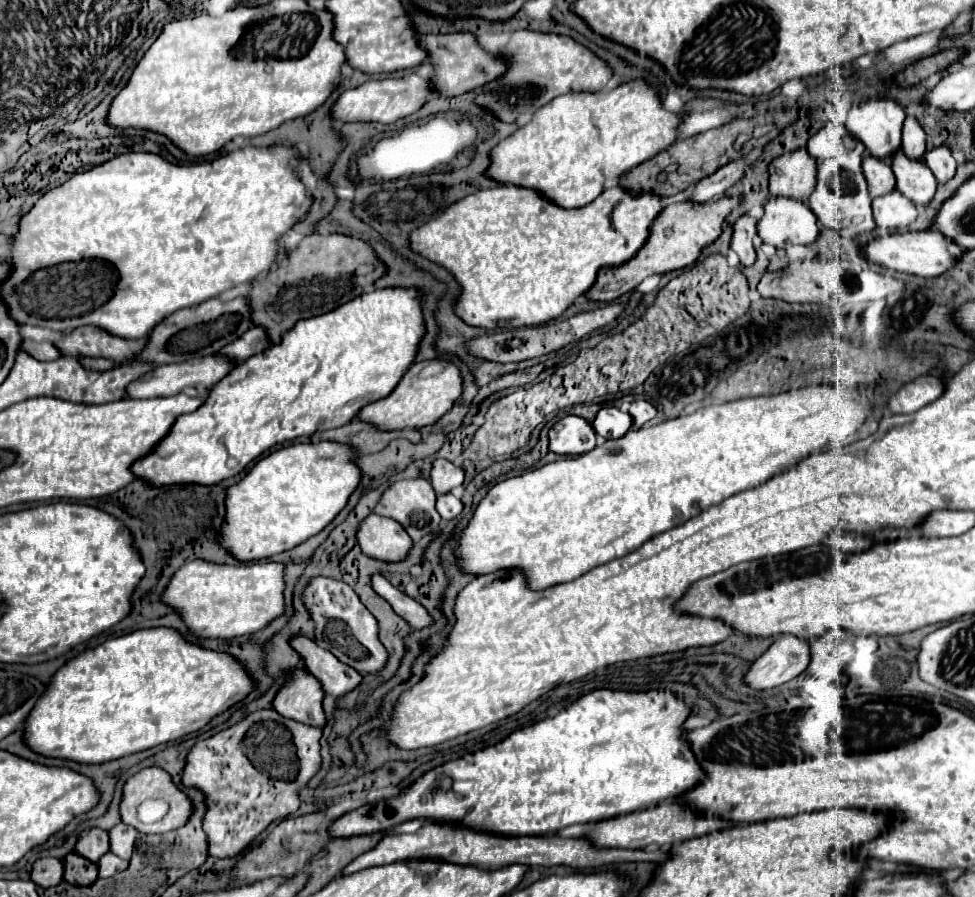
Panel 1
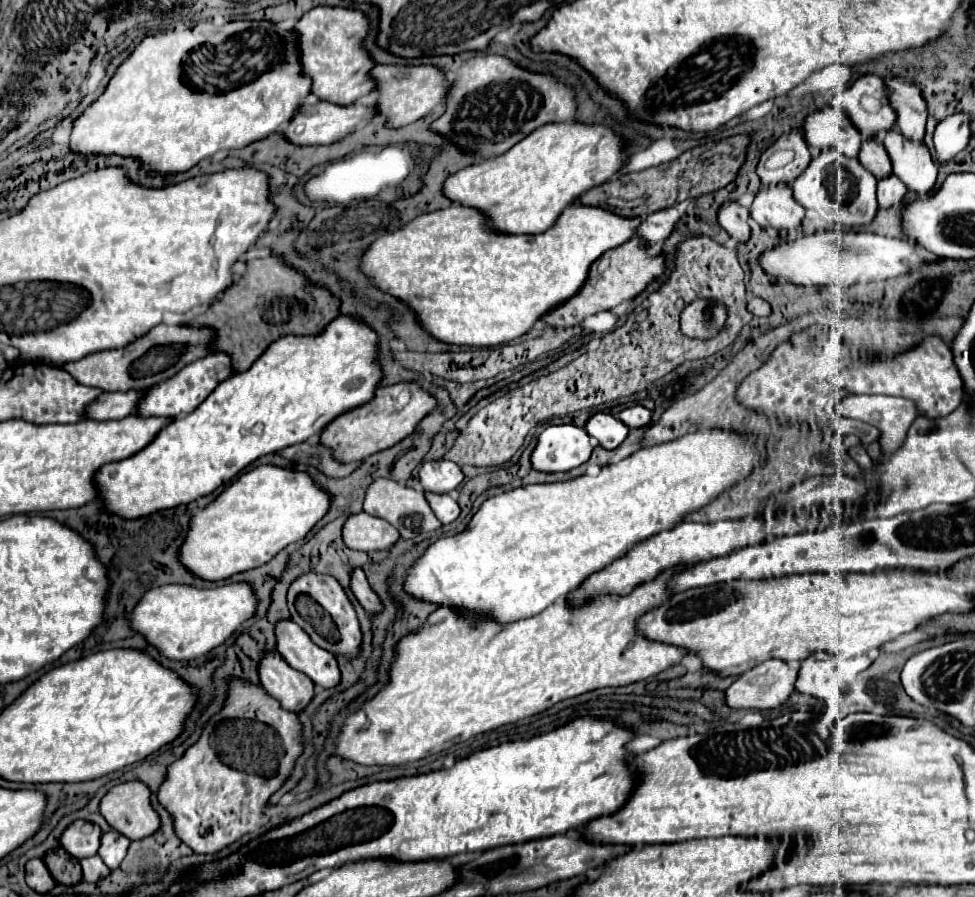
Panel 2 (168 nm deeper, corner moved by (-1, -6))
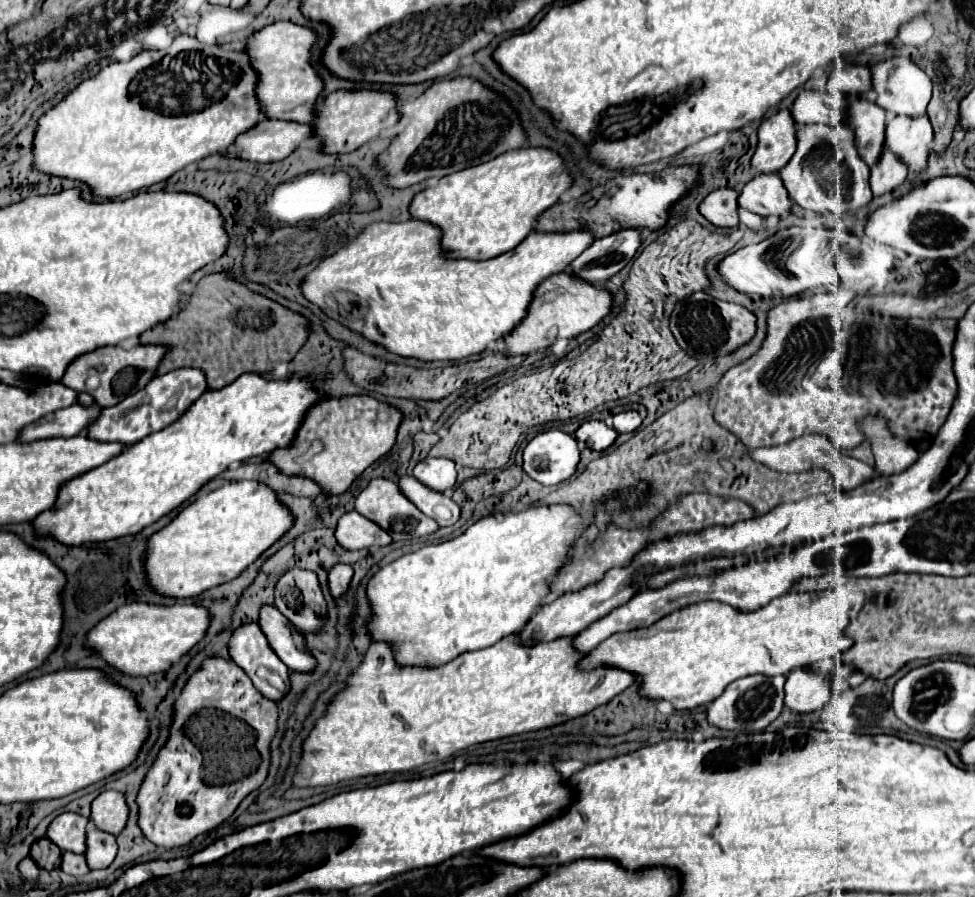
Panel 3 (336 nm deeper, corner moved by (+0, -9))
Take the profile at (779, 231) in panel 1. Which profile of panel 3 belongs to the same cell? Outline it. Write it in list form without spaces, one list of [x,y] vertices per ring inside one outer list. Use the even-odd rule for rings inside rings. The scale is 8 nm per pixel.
[[[758,174],[742,188],[738,206],[760,216],[782,216],[790,212],[792,200],[778,174]]]

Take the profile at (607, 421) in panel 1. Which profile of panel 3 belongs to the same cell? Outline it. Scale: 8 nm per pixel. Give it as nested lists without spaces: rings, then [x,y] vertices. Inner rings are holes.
[[[590,420],[590,422],[584,422],[576,432],[574,432],[576,440],[586,444],[590,450],[606,450],[608,446],[614,444],[616,440],[616,432],[612,428],[608,428],[604,422],[600,420]]]

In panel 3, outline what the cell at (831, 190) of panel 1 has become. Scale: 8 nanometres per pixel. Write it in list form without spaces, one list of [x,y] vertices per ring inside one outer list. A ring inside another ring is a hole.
[[[804,124],[798,126],[798,142],[792,160],[780,170],[784,186],[790,198],[802,208],[814,212],[834,212],[842,214],[848,210],[858,210],[872,200],[868,176],[870,168],[862,160],[852,128],[838,126],[822,126],[822,124]]]

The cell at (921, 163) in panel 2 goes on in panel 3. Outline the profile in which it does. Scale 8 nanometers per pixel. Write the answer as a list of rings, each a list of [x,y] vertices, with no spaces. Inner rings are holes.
[[[892,116],[886,126],[886,146],[912,170],[924,170],[928,160],[928,144],[932,140],[932,124],[928,116]]]

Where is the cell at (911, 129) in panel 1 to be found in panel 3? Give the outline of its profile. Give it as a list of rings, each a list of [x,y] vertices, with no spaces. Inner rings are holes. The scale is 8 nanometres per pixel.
[[[896,56],[890,60],[878,62],[870,68],[870,72],[872,72],[874,102],[880,108],[892,110],[894,114],[904,114],[904,116],[920,116],[926,112],[926,106],[932,96],[932,82],[910,58]]]

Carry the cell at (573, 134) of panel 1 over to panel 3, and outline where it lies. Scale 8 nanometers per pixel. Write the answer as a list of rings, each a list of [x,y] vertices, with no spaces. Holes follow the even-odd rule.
[[[520,148],[440,178],[438,184],[414,196],[410,214],[442,230],[442,252],[446,258],[488,260],[516,248],[534,230],[538,216],[556,204],[570,184],[572,178],[556,152],[548,148]]]

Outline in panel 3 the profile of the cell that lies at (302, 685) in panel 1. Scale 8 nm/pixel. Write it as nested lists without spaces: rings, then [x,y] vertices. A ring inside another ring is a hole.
[[[242,624],[232,632],[232,638],[228,642],[228,654],[230,660],[236,662],[236,666],[240,666],[246,676],[252,680],[252,684],[270,700],[278,702],[280,698],[284,698],[284,694],[290,688],[288,682],[288,668],[280,662],[280,658],[274,654],[274,650],[270,648],[266,636],[262,634],[262,630],[258,628],[258,624]]]

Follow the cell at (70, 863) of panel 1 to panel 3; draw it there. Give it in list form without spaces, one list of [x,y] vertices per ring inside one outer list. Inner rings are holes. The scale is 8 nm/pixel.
[[[40,838],[30,846],[30,858],[36,860],[36,864],[44,870],[56,870],[60,868],[62,850],[52,844],[48,838]]]

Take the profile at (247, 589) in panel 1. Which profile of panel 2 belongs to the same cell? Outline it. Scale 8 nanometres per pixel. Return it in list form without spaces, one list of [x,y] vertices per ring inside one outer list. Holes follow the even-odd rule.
[[[247,581],[227,583],[221,587],[213,587],[213,589],[203,589],[203,587],[193,587],[193,585],[161,585],[161,589],[151,589],[139,601],[131,617],[131,627],[137,633],[143,633],[145,639],[151,645],[155,645],[165,657],[185,661],[185,659],[201,657],[209,653],[211,649],[223,645],[247,619],[251,619],[257,613],[257,605],[259,605],[259,599],[255,595],[255,589]]]

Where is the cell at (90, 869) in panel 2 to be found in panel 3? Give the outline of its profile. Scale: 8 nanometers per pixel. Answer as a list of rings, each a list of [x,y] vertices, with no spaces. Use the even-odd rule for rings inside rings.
[[[62,852],[62,864],[60,870],[66,874],[74,874],[74,876],[84,876],[90,872],[86,858],[80,854],[72,854],[72,852]]]

